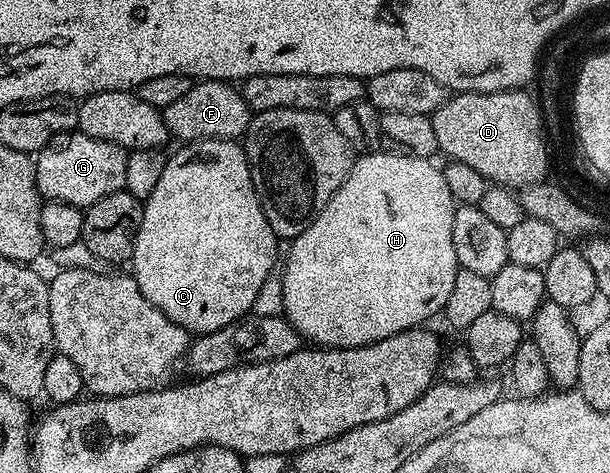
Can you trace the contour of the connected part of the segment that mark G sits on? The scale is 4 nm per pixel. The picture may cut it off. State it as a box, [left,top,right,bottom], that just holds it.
[34,133,128,209]

